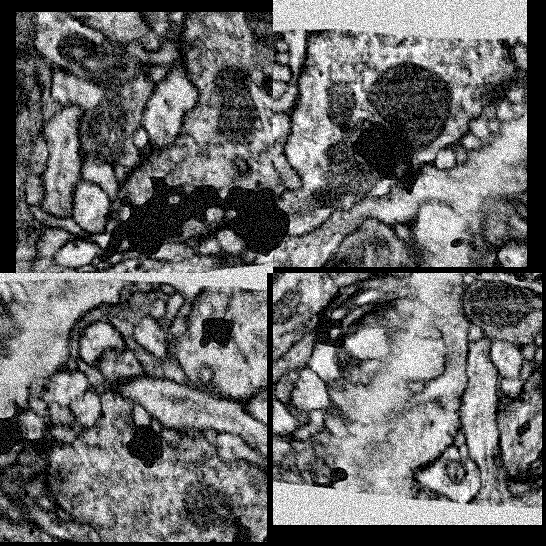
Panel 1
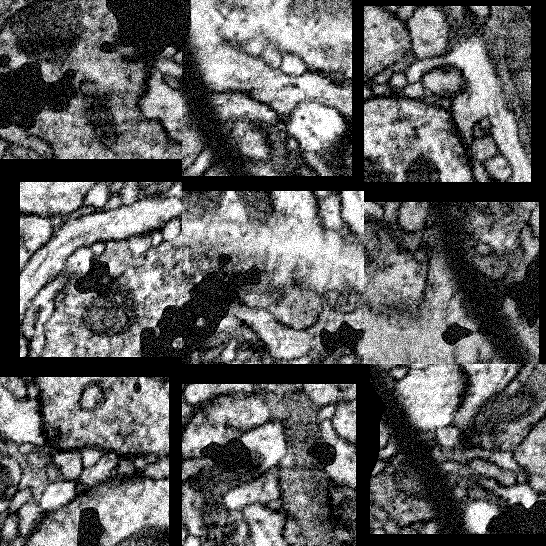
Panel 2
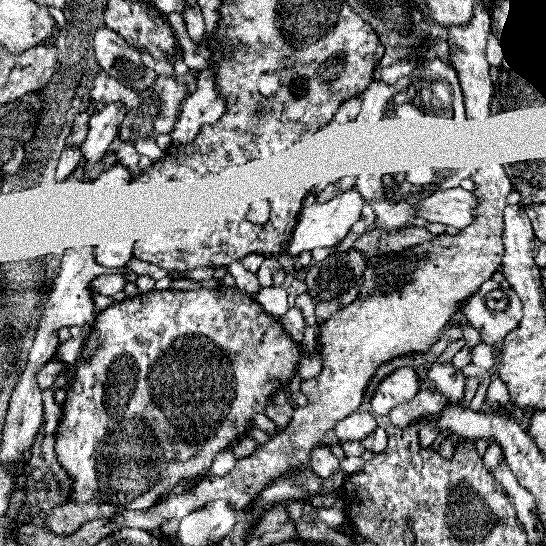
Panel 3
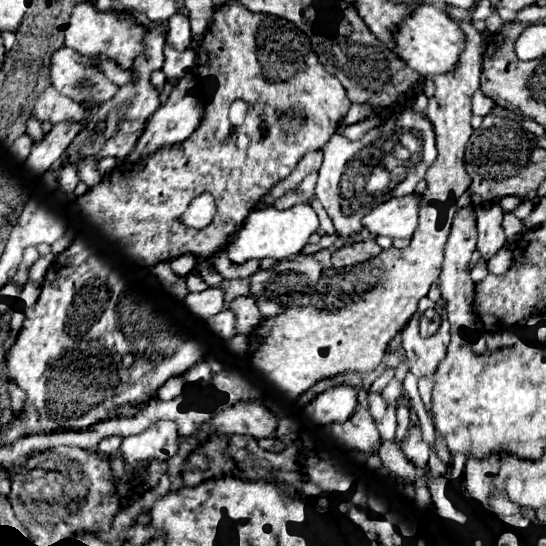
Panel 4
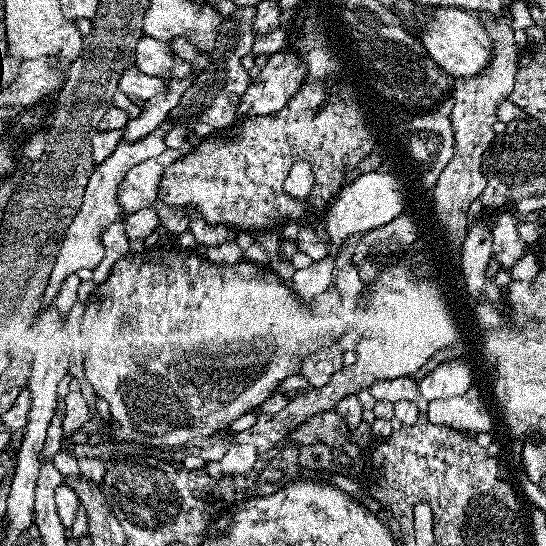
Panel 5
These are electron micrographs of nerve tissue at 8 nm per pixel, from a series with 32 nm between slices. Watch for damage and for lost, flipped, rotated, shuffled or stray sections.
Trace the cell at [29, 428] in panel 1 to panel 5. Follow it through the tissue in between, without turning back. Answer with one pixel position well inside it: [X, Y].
[348, 409]

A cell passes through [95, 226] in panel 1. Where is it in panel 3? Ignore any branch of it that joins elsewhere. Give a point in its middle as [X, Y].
[114, 249]

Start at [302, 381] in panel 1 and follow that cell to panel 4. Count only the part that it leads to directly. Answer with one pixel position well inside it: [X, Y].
[272, 235]

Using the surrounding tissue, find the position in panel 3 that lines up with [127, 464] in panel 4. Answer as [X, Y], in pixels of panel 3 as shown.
[188, 541]

